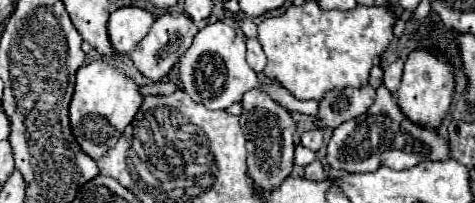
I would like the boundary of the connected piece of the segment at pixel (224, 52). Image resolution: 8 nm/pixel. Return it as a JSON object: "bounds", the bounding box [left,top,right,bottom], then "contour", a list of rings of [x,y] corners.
{"bounds":[178,21,318,117],"contour":[[[222,21],[206,25],[196,33],[192,47],[178,61],[178,79],[182,83],[182,89],[196,103],[202,103],[206,109],[226,109],[232,103],[240,101],[246,91],[260,89],[260,91],[266,91],[276,103],[284,105],[290,111],[306,113],[312,117],[318,115],[318,101],[300,101],[300,99],[294,99],[280,85],[264,85],[258,73],[254,73],[252,67],[246,63],[244,37],[240,37],[232,25],[226,25]]]}

